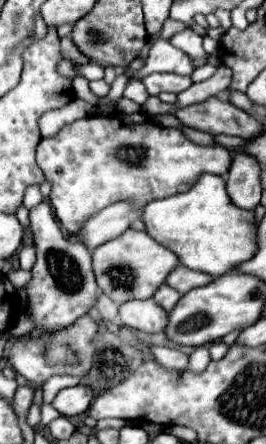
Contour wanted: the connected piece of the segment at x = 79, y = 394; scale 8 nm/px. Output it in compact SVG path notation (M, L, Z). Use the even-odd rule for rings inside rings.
M81 384L73 386L73 388L63 388L57 394L57 398L53 400L53 408L65 418L73 418L88 410L94 396L91 388L85 388Z

